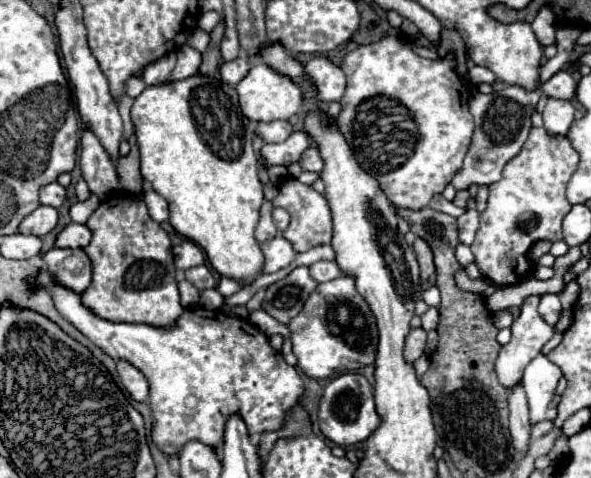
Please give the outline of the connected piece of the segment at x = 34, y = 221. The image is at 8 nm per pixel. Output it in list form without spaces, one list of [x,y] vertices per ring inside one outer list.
[[[39,206],[33,210],[19,226],[21,234],[35,234],[35,236],[45,236],[49,234],[59,222],[59,212],[51,206]]]

